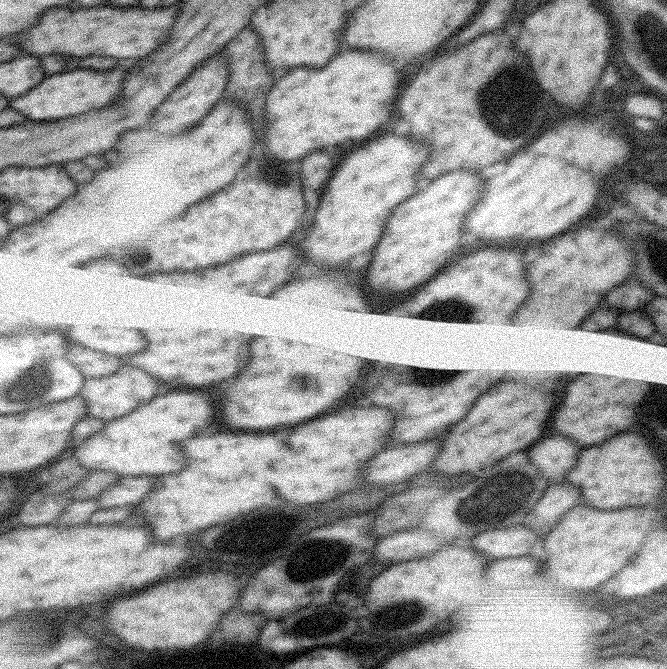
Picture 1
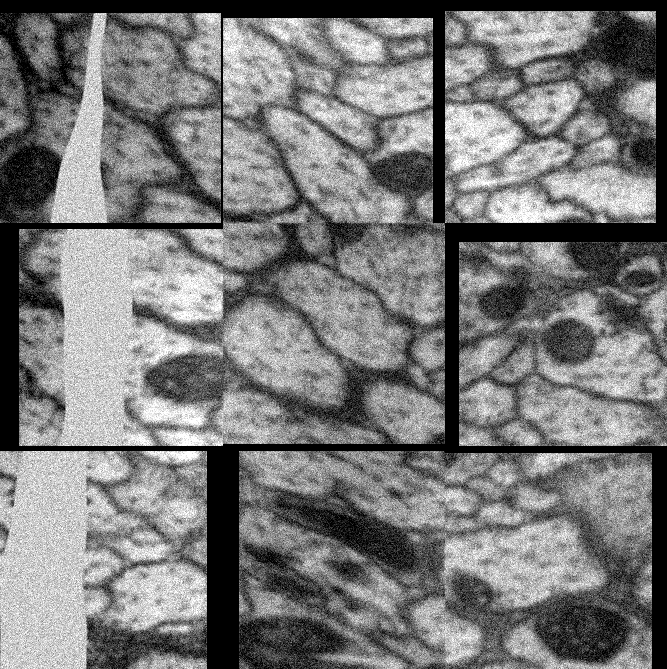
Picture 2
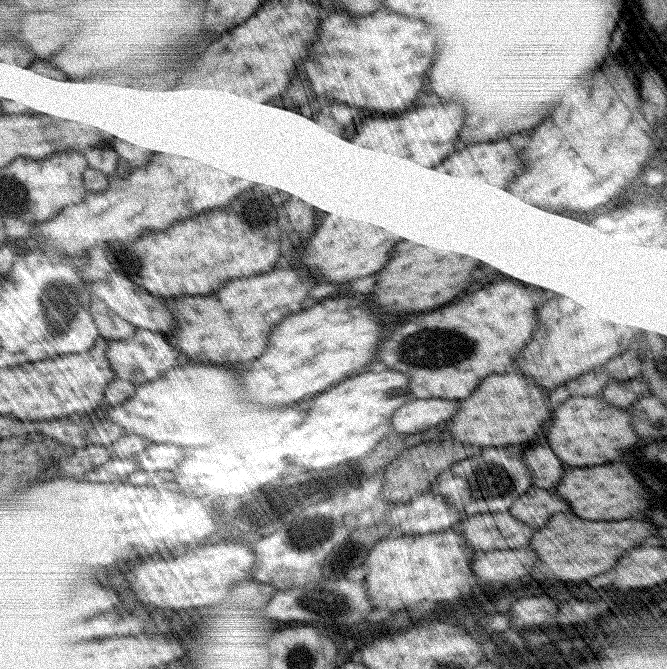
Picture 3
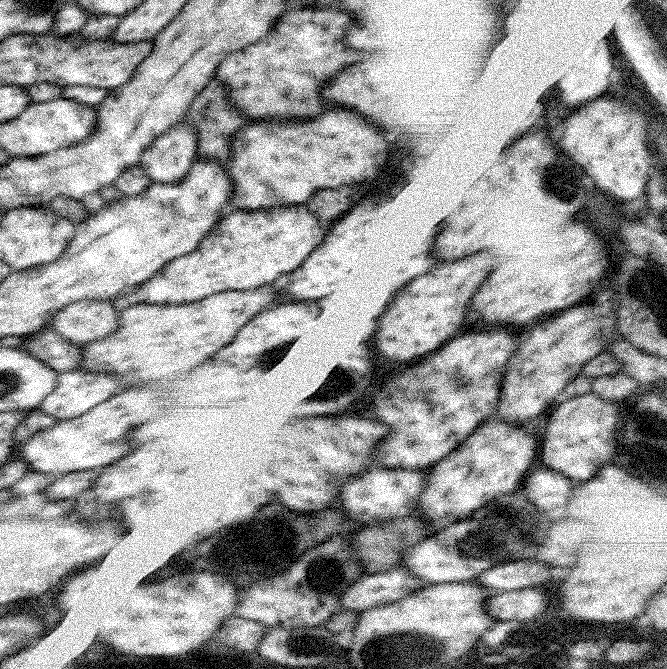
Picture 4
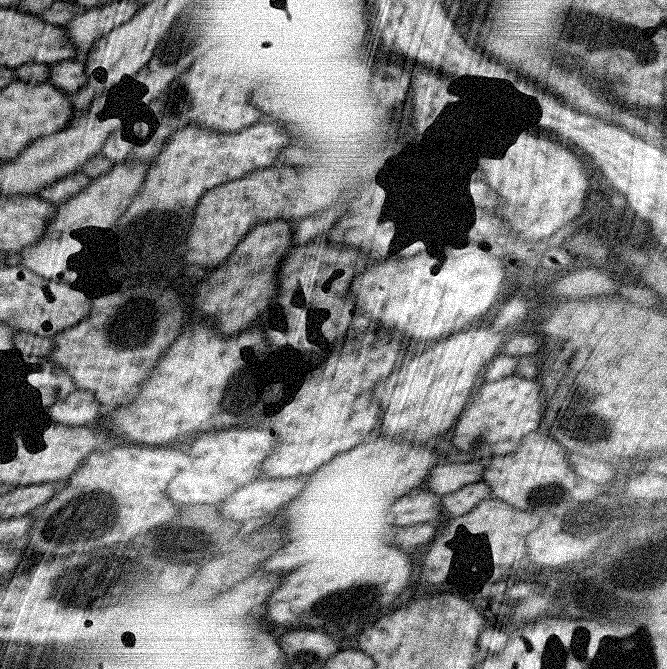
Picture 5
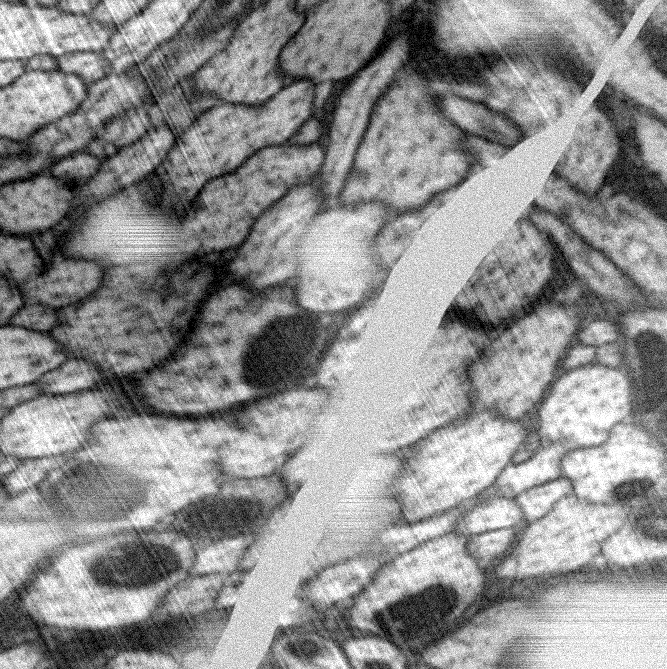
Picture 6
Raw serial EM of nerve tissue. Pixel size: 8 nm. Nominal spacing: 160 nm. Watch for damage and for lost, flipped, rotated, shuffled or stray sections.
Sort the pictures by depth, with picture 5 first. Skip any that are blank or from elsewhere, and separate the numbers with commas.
5, 6, 4, 1, 3, 2

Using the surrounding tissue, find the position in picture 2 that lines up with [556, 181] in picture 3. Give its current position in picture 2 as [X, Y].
[26, 282]

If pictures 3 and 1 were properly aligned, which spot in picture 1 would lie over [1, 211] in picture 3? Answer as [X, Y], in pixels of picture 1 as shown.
[3, 215]

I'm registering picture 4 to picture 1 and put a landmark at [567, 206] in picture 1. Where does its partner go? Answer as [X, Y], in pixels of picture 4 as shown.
[611, 268]

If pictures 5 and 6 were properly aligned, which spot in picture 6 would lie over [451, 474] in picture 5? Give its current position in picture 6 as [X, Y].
[513, 476]

